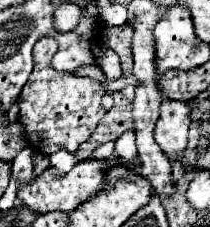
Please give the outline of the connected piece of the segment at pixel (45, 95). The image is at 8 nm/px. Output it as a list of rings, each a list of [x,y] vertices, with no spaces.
[[[43,37],[33,48],[35,68],[29,82],[19,96],[19,122],[25,126],[29,136],[29,146],[39,154],[53,154],[57,150],[77,152],[77,148],[89,140],[97,124],[105,116],[101,98],[105,96],[103,86],[91,78],[77,78],[73,74],[55,72],[51,68],[51,58],[57,52],[58,44],[54,38]]]

